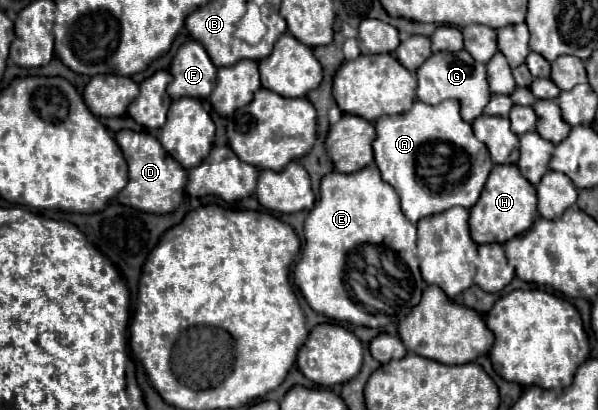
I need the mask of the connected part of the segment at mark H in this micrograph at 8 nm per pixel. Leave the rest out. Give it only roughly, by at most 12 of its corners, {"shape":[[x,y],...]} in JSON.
{"shape":[[497,164],[471,208],[471,238],[503,244],[537,218],[533,184]]}

